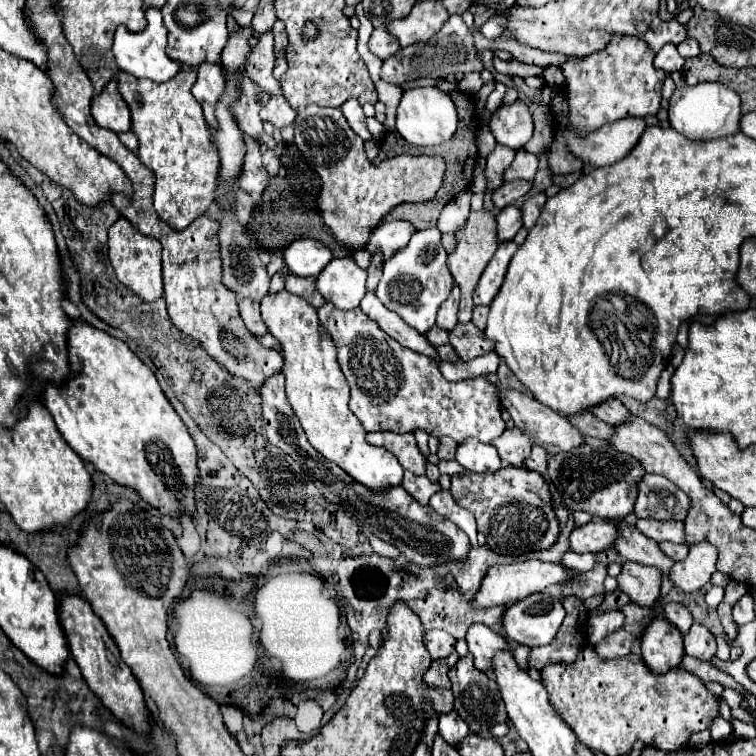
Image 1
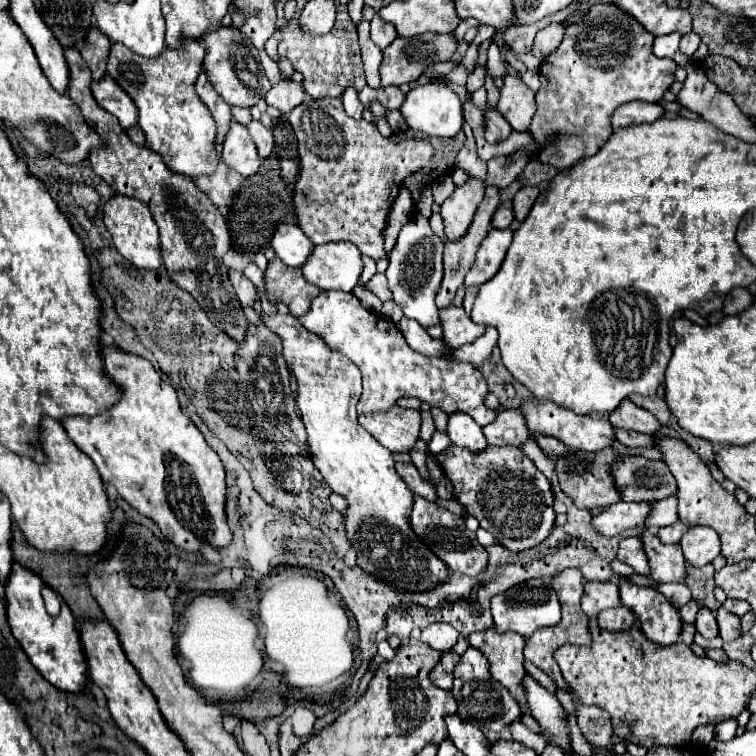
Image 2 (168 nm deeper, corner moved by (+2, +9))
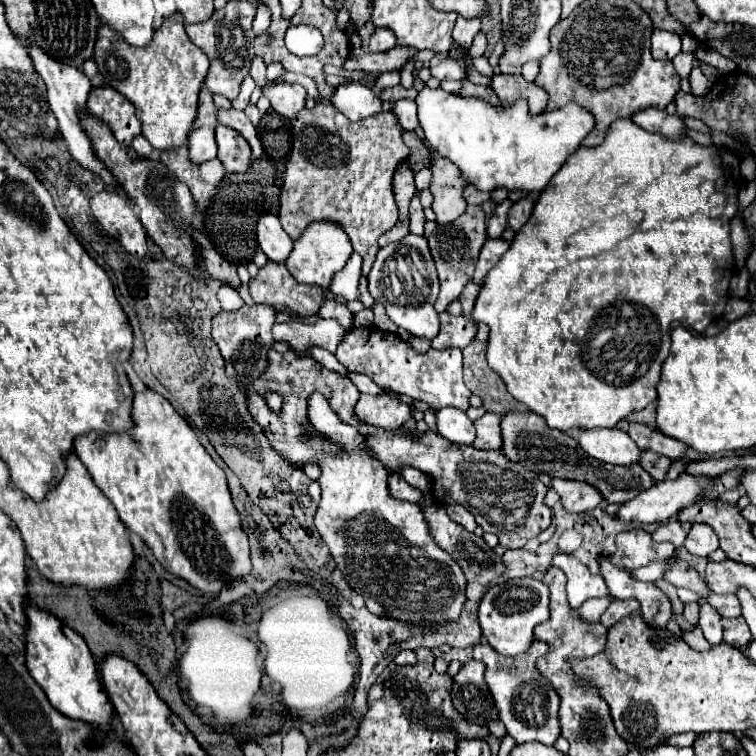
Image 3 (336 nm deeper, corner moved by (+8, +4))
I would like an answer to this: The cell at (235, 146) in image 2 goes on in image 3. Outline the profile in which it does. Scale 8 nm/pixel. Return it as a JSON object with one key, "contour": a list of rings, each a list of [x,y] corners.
{"contour":[[[217,125],[217,145],[217,159],[223,163],[227,173],[245,173],[251,167],[251,147],[235,129]]]}

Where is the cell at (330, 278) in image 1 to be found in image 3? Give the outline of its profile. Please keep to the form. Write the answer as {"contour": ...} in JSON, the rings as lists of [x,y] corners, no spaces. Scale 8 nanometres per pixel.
{"contour":[[[321,221],[321,223],[313,223],[305,229],[305,233],[295,241],[293,253],[289,255],[289,259],[285,261],[289,273],[305,285],[317,285],[321,289],[329,289],[333,275],[339,273],[349,257],[353,255],[353,249],[349,245],[349,237],[343,229],[339,229],[339,225],[333,225],[331,221]]]}

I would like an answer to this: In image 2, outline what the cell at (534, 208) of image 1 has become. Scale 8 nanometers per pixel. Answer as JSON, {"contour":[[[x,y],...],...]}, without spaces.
{"contour":[[[525,186],[515,194],[513,210],[515,210],[515,218],[519,222],[523,222],[527,218],[527,214],[529,214],[529,210],[531,210],[537,196],[539,196],[539,188],[535,188],[535,186]]]}

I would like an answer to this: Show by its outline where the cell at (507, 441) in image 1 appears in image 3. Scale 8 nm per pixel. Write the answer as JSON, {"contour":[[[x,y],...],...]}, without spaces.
{"contour":[[[485,413],[481,419],[475,421],[477,437],[473,447],[477,449],[493,449],[499,451],[503,447],[503,437],[501,437],[501,417],[497,413]]]}

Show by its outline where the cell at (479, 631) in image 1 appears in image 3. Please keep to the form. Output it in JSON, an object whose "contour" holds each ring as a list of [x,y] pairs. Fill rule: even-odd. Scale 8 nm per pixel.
{"contour":[[[533,641],[531,647],[521,657],[515,657],[515,659],[507,659],[507,657],[499,655],[487,643],[479,643],[473,647],[473,659],[483,661],[487,667],[485,681],[487,681],[487,687],[489,687],[493,699],[497,701],[501,721],[505,723],[507,733],[519,745],[527,743],[527,741],[553,745],[557,741],[557,737],[561,735],[559,721],[557,721],[559,697],[557,697],[557,693],[553,693],[553,687],[549,685],[549,681],[545,681],[545,677],[541,677],[535,669],[537,657],[541,657],[545,653],[547,653],[547,645],[541,641]],[[521,659],[523,659],[523,667],[509,667],[511,661],[521,661]],[[523,695],[527,695],[527,699],[523,699]]]}

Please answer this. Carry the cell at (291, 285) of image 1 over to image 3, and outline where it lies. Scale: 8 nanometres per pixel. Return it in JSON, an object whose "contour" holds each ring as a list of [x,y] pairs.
{"contour":[[[267,261],[267,265],[259,269],[257,277],[253,281],[249,281],[249,291],[251,291],[251,297],[255,303],[269,305],[277,313],[279,311],[291,311],[291,313],[303,315],[303,317],[315,315],[317,309],[325,301],[323,289],[313,289],[313,285],[301,285],[301,283],[293,281],[293,275],[287,271],[287,267],[283,263],[273,263],[273,261]]]}

